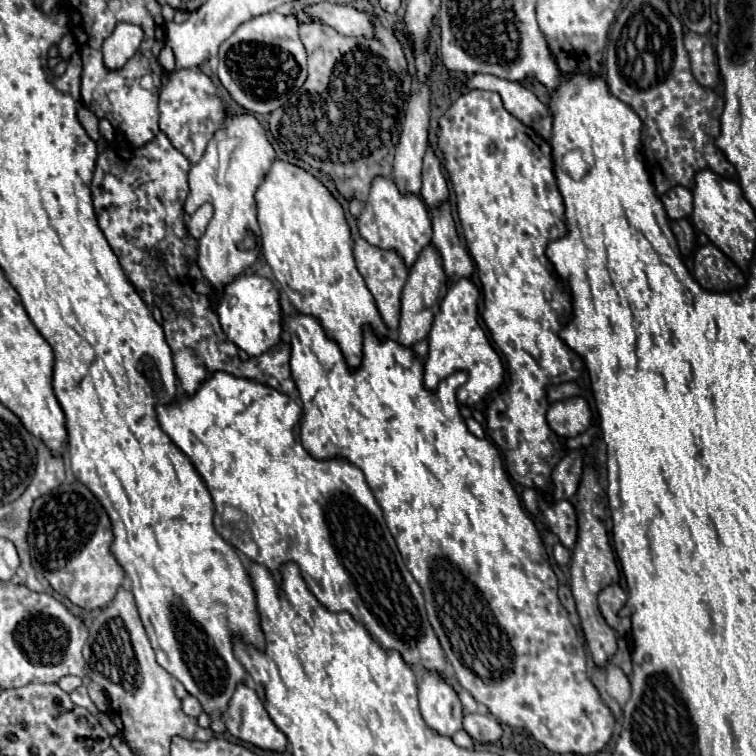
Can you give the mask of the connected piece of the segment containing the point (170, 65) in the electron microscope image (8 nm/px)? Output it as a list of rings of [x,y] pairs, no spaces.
[[[164,46],[159,56],[159,62],[163,69],[167,72],[172,71],[175,67],[175,57],[172,49],[168,46]]]

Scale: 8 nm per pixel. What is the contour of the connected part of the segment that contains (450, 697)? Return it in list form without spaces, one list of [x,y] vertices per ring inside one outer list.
[[[422,675],[422,683],[418,687],[418,701],[426,725],[438,735],[452,737],[456,731],[462,729],[460,699],[452,685],[446,683],[440,675]]]

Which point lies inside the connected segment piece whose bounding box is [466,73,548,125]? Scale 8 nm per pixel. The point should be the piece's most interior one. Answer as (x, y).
(518, 100)

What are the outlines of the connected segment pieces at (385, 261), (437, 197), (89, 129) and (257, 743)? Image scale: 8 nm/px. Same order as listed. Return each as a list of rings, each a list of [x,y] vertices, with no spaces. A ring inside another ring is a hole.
[[[358,237],[354,243],[354,259],[356,259],[360,275],[366,281],[366,287],[370,289],[370,293],[376,301],[376,307],[378,307],[386,327],[390,331],[396,331],[398,323],[400,323],[400,297],[402,297],[404,281],[408,279],[408,269],[404,267],[402,259],[394,251],[384,251],[380,247],[374,247],[368,241],[364,241],[362,237]]]
[[[432,147],[426,149],[423,158],[421,196],[428,207],[436,207],[448,199],[448,185],[442,173],[442,163]]]
[[[80,107],[78,109],[78,121],[84,125],[84,129],[86,129],[86,133],[88,133],[88,137],[92,141],[98,141],[100,139],[100,133],[98,133],[98,117],[92,111],[88,111],[86,107]]]
[[[238,685],[230,707],[222,717],[236,739],[264,751],[282,753],[286,749],[286,735],[272,723],[254,689]]]

